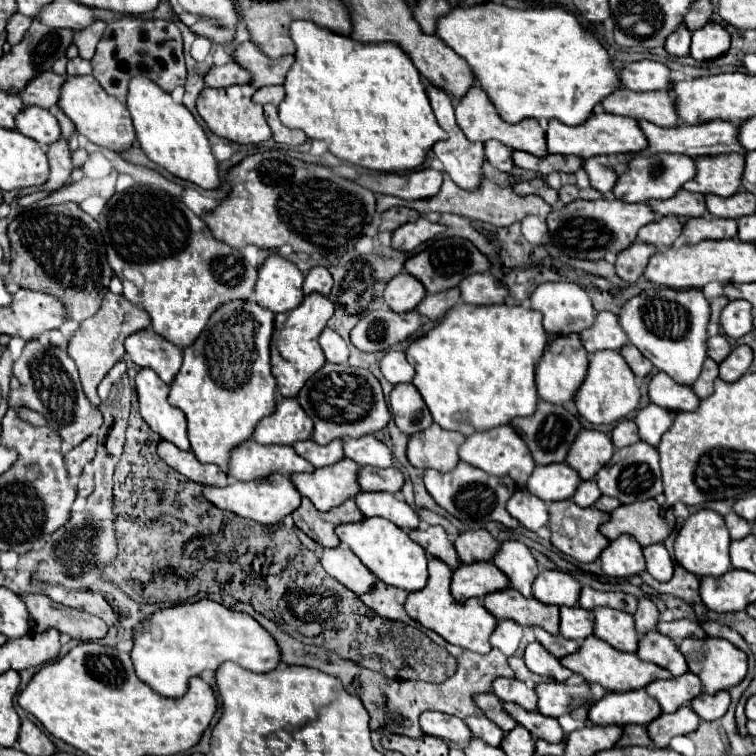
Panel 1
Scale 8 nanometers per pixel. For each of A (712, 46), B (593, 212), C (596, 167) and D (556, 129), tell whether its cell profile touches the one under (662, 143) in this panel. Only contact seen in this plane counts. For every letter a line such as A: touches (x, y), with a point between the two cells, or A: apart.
A: apart
B: apart
C: apart
D: touches (644, 136)

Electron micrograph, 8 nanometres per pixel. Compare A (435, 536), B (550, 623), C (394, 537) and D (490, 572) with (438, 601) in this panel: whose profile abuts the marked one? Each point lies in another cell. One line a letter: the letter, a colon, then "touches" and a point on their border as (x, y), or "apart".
A: touches (442, 560)
B: touches (486, 609)
C: touches (427, 578)
D: touches (453, 596)

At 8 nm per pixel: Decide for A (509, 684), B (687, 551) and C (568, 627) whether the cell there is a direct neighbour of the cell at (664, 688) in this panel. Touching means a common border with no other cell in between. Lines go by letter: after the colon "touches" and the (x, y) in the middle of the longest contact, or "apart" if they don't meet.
A: apart
B: apart
C: apart

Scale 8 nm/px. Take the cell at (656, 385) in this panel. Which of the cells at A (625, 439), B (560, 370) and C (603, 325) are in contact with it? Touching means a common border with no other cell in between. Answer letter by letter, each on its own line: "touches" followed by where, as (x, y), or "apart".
A: apart
B: apart
C: apart

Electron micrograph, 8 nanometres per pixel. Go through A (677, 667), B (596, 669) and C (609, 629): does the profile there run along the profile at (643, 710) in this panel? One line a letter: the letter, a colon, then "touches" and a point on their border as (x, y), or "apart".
A: apart
B: touches (625, 691)
C: apart

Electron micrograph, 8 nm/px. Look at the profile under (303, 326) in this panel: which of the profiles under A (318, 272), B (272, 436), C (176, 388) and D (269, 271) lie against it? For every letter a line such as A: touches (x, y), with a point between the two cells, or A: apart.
A: touches (318, 293)
B: touches (286, 396)
C: touches (270, 357)
D: touches (293, 308)

